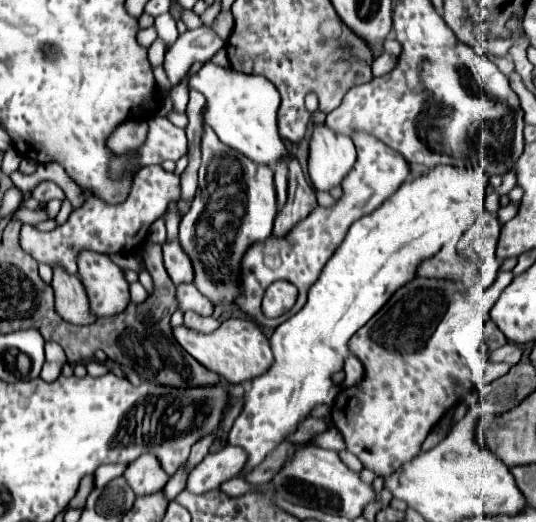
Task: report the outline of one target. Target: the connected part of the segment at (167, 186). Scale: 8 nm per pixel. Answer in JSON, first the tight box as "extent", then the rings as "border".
{"extent":[20,166,180,274],"border":[[[148,166],[134,174],[130,194],[120,204],[106,204],[98,196],[88,196],[80,208],[62,224],[58,230],[40,231],[34,226],[22,226],[20,244],[26,252],[30,252],[38,263],[62,264],[70,274],[78,272],[78,256],[84,250],[114,254],[114,252],[132,253],[140,248],[148,239],[152,222],[166,212],[166,206],[178,198],[180,178],[176,174],[166,172],[162,166]]]}

